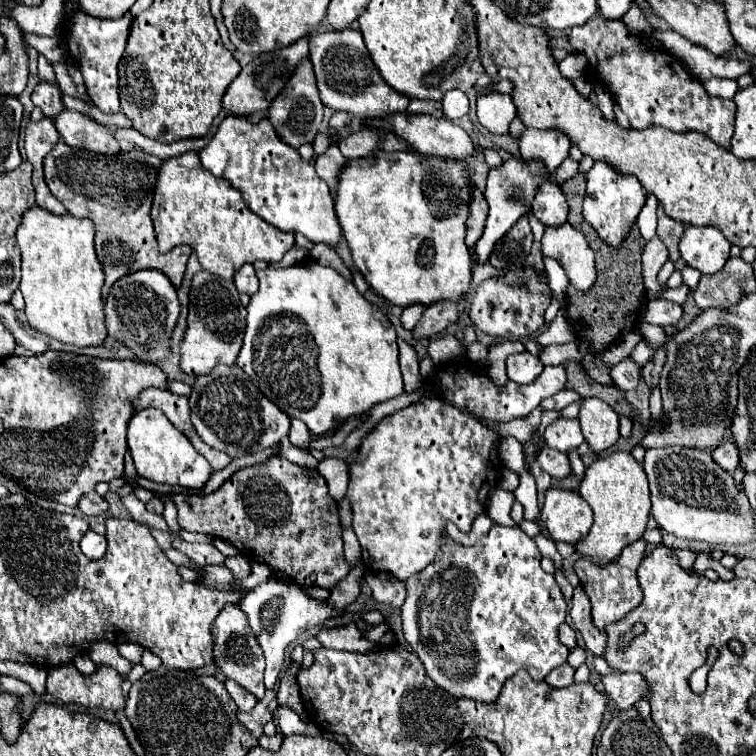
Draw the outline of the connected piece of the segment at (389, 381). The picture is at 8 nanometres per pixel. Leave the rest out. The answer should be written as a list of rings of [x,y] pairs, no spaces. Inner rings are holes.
[[[301,261],[287,269],[257,271],[259,291],[247,305],[247,329],[237,365],[259,391],[289,417],[301,419],[311,433],[323,435],[351,415],[363,415],[375,403],[403,393],[397,335],[391,321],[379,313],[343,275],[317,261]]]

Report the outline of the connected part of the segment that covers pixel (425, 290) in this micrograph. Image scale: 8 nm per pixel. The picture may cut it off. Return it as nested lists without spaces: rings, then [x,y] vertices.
[[[411,151],[347,159],[339,169],[335,211],[347,245],[367,283],[391,305],[461,299],[471,283],[465,229],[471,207],[469,163]]]

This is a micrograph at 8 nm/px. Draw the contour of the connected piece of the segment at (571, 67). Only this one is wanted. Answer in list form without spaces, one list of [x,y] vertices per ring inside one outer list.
[[[571,53],[559,63],[561,75],[567,77],[569,81],[581,77],[585,73],[585,67],[587,67],[587,59],[585,59],[585,55],[579,55],[579,53]]]

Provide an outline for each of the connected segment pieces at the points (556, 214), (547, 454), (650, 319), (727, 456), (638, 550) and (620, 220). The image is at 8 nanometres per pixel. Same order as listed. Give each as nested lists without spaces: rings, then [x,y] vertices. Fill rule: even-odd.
[[[553,183],[541,185],[535,195],[531,211],[543,225],[565,223],[567,221],[567,201],[565,201],[559,185],[553,185]]]
[[[543,447],[541,449],[541,453],[537,455],[537,463],[551,477],[567,477],[571,473],[571,465],[569,465],[567,453],[561,453],[561,451],[551,449],[551,447]]]
[[[649,301],[647,309],[643,313],[643,319],[647,323],[659,325],[659,327],[667,327],[667,325],[677,325],[679,319],[683,315],[683,309],[679,303],[671,303],[671,301]]]
[[[733,439],[723,441],[711,455],[713,455],[713,459],[715,459],[727,473],[733,473],[733,471],[737,469],[737,465],[739,465],[739,449],[737,449],[737,445],[735,445]]]
[[[639,539],[627,545],[627,549],[623,549],[623,553],[607,565],[597,565],[593,559],[587,559],[587,557],[581,557],[575,561],[575,573],[591,601],[593,625],[599,631],[605,631],[607,625],[621,621],[631,609],[635,609],[643,601],[643,589],[637,579],[637,569],[643,559],[645,559],[645,541]]]
[[[603,159],[595,161],[591,171],[587,173],[587,191],[585,191],[585,201],[583,201],[583,217],[589,225],[595,227],[595,231],[599,233],[599,237],[603,241],[617,247],[627,237],[629,227],[637,219],[643,203],[645,203],[645,189],[639,183],[637,177],[617,171],[613,165],[609,165]]]

